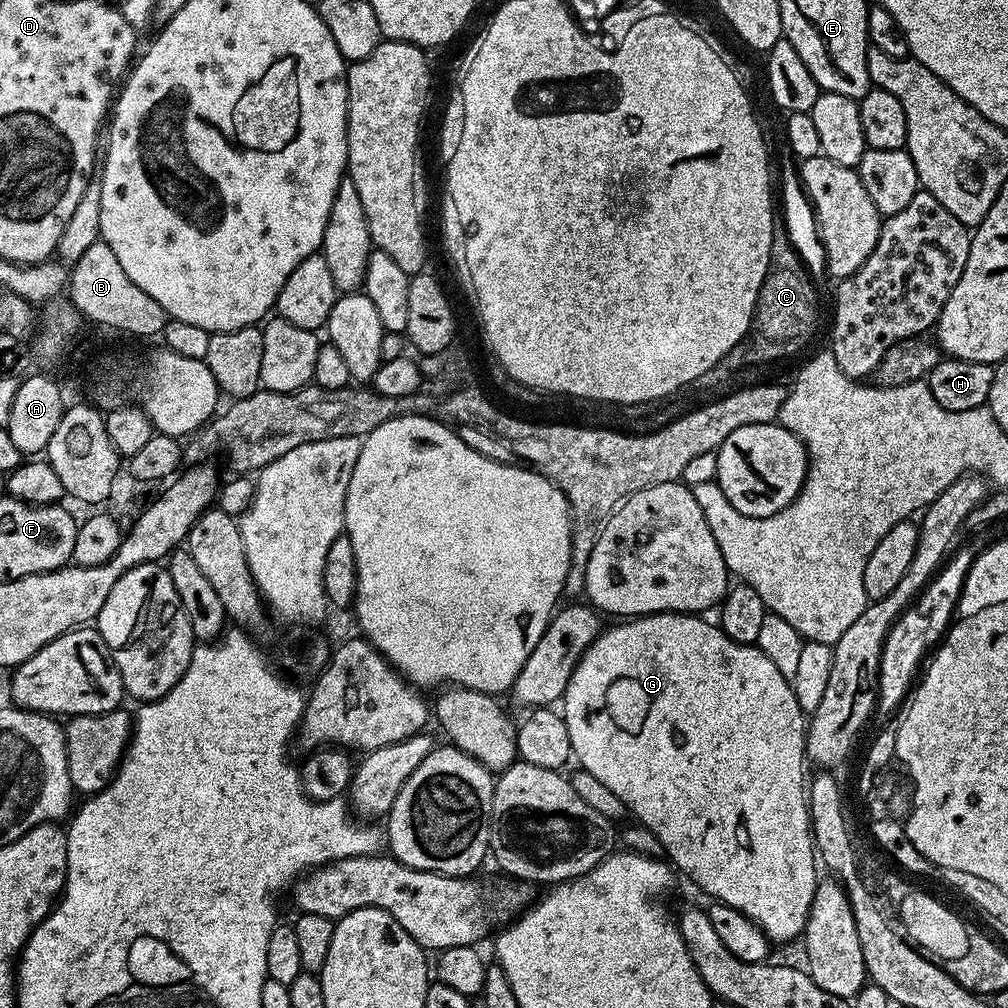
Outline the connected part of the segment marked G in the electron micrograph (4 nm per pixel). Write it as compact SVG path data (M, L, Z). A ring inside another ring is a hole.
M656 612L653 616L638 616L635 618L625 619L623 622L616 622L613 628L605 627L597 636L596 641L589 646L582 654L582 658L576 663L576 669L572 671L570 682L566 686L562 697L562 715L566 722L566 730L570 730L570 742L572 743L572 754L575 763L581 768L585 768L590 774L594 774L594 778L598 778L598 782L602 782L602 786L614 790L614 794L618 794L618 798L622 798L625 809L629 813L632 812L639 823L644 824L654 834L654 838L658 838L658 842L662 842L667 859L671 861L677 869L681 868L702 891L705 892L713 901L733 907L734 910L740 911L742 915L753 921L765 933L769 941L776 940L792 940L801 935L808 921L810 914L810 906L814 902L814 890L818 883L818 875L816 876L816 868L818 869L818 857L816 849L812 843L812 821L808 819L808 794L806 791L806 776L804 780L804 764L806 765L806 714L800 708L800 703L796 697L795 687L786 679L782 678L778 666L774 666L774 662L770 662L770 658L766 658L766 654L762 654L759 648L751 644L740 644L738 641L730 639L715 623L712 624L700 614L689 614L686 612Z

